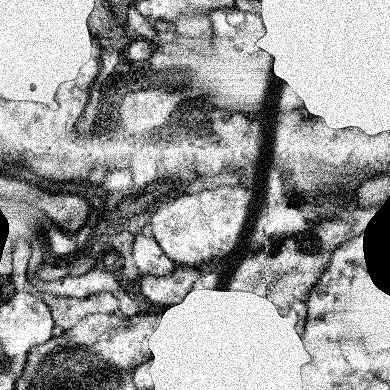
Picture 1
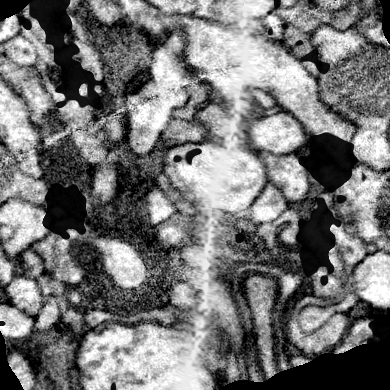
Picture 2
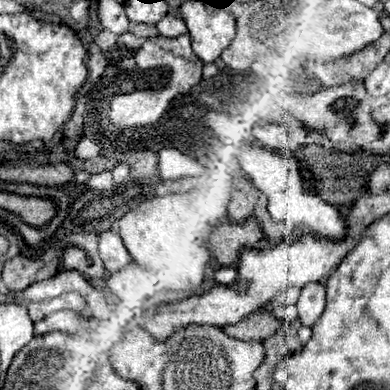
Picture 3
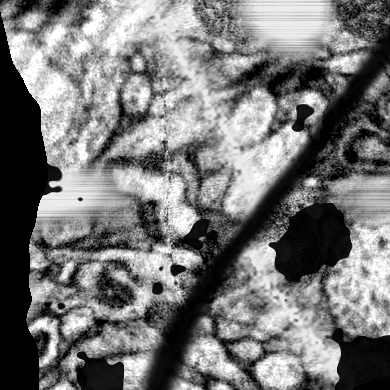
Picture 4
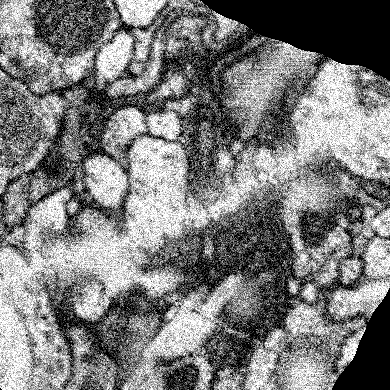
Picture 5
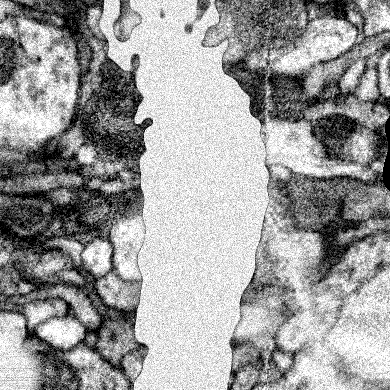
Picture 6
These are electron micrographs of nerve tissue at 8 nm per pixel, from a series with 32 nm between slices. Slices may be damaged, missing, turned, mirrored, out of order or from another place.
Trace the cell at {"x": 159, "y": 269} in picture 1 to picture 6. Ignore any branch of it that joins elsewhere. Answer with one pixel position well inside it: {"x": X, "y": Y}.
{"x": 97, "y": 256}

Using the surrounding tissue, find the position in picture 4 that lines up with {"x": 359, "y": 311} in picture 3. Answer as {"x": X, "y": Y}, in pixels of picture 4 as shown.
{"x": 82, "y": 89}

